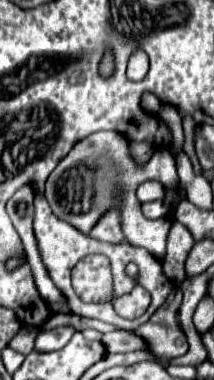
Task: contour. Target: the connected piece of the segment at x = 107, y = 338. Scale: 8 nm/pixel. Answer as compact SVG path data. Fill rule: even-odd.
M114 330L102 336L102 344L106 352L132 352L132 350L146 350L148 344L144 338L130 330Z

